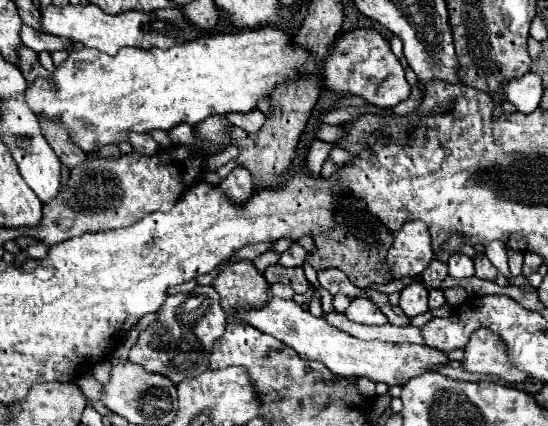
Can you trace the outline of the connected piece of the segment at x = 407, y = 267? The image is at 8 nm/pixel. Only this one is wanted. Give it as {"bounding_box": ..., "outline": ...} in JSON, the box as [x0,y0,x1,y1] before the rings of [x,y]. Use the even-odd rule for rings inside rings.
{"bounding_box":[387,221,433,279],"outline":[[[409,221],[405,223],[397,233],[395,241],[387,253],[387,265],[391,267],[391,277],[393,279],[403,279],[403,277],[415,277],[417,273],[423,273],[423,269],[431,263],[433,259],[433,249],[431,249],[431,239],[429,231],[423,221]]]}

